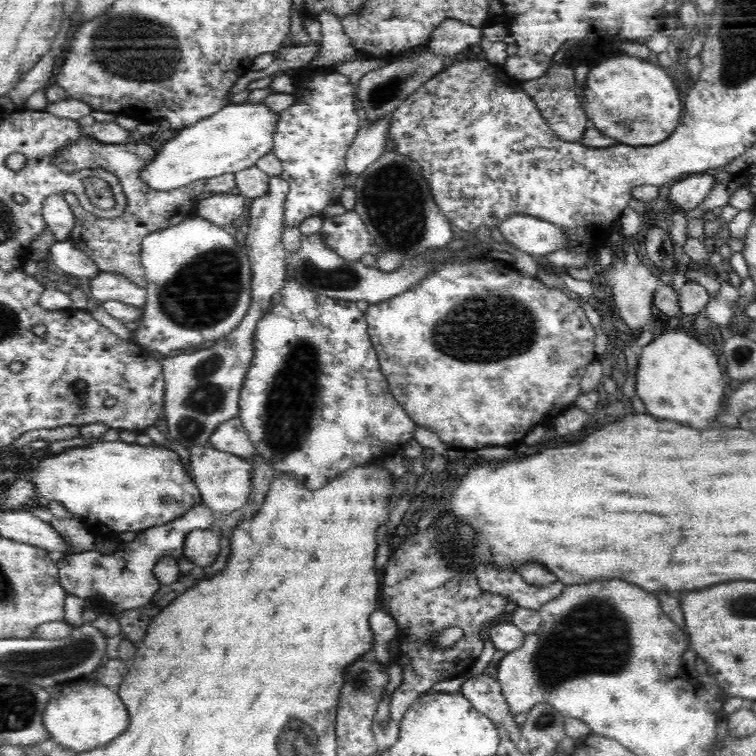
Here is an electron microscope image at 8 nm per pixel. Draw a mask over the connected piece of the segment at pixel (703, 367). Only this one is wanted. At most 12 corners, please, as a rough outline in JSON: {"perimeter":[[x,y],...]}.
{"perimeter":[[672,329],[639,349],[650,416],[708,428],[726,383],[716,355]]}

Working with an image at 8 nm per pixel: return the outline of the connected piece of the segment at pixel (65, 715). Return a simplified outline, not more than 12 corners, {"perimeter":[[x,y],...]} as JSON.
{"perimeter":[[110,688],[51,690],[52,742],[87,752],[118,738],[129,711]]}

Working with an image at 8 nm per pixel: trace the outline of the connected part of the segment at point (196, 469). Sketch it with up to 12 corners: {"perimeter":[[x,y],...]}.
{"perimeter":[[192,446],[193,482],[206,507],[232,513],[248,503],[249,459]]}

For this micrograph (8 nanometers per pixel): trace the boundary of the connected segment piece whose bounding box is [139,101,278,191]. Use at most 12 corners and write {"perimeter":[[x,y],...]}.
{"perimeter":[[230,102],[141,168],[152,190],[250,168],[277,114]]}

